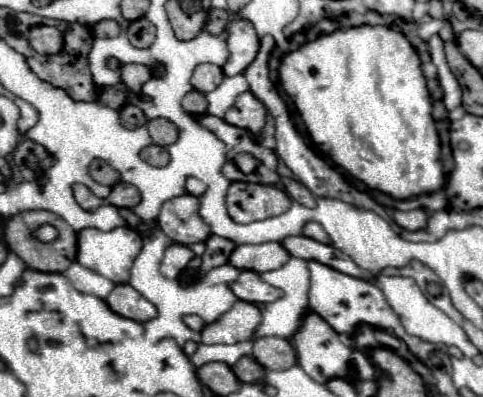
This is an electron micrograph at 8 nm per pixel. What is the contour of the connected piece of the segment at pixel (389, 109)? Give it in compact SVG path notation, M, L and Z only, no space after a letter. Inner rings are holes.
M363 24L321 34L281 58L279 78L283 90L293 98L311 140L353 178L365 182L369 188L391 194L393 198L411 198L445 186L445 172L439 158L441 146L431 116L431 96L421 72L419 54L403 32L397 32L391 26ZM327 40L335 40L335 52L329 52L329 48L323 46L329 44Z

